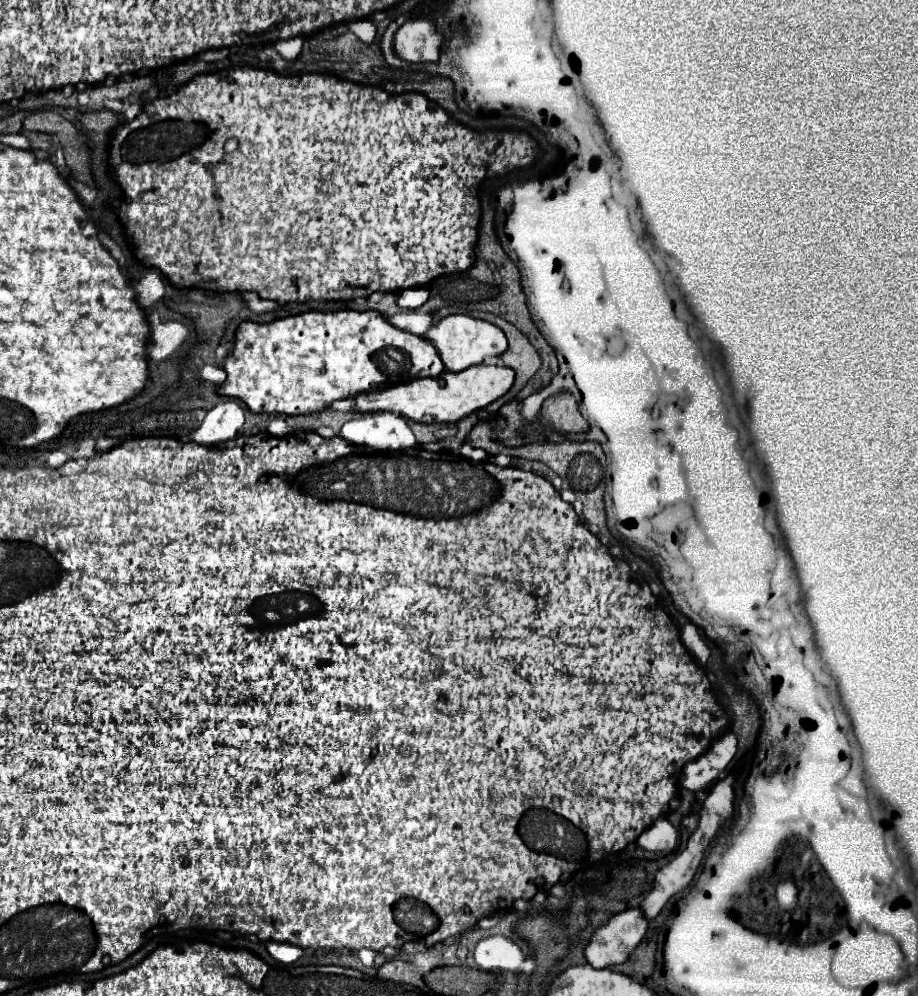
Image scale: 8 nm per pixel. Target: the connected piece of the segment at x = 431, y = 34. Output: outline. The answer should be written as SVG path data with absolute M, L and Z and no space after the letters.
M412 20L396 32L394 48L406 62L438 62L446 42L450 36L444 36L432 20Z

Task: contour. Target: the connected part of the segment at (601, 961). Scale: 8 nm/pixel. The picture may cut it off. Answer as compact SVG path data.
M640 908L620 912L608 920L590 938L584 948L586 960L594 968L608 968L624 964L632 950L642 942L648 930L648 918Z

